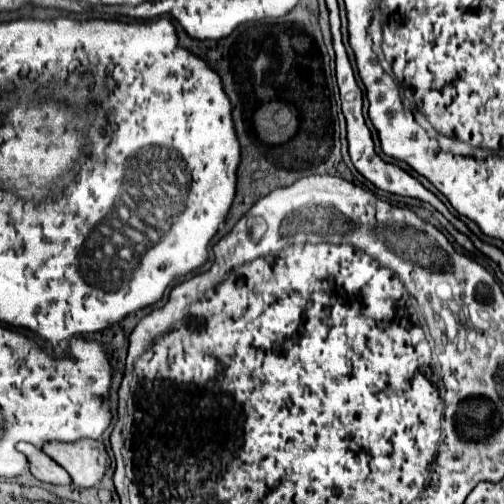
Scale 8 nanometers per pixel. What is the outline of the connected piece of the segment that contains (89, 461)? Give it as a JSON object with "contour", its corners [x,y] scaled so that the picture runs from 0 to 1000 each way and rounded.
{"contour":[[[159,871],[151,879],[95,879],[87,899],[95,899],[143,942],[151,966],[190,966],[218,931],[206,879],[187,871]]]}

